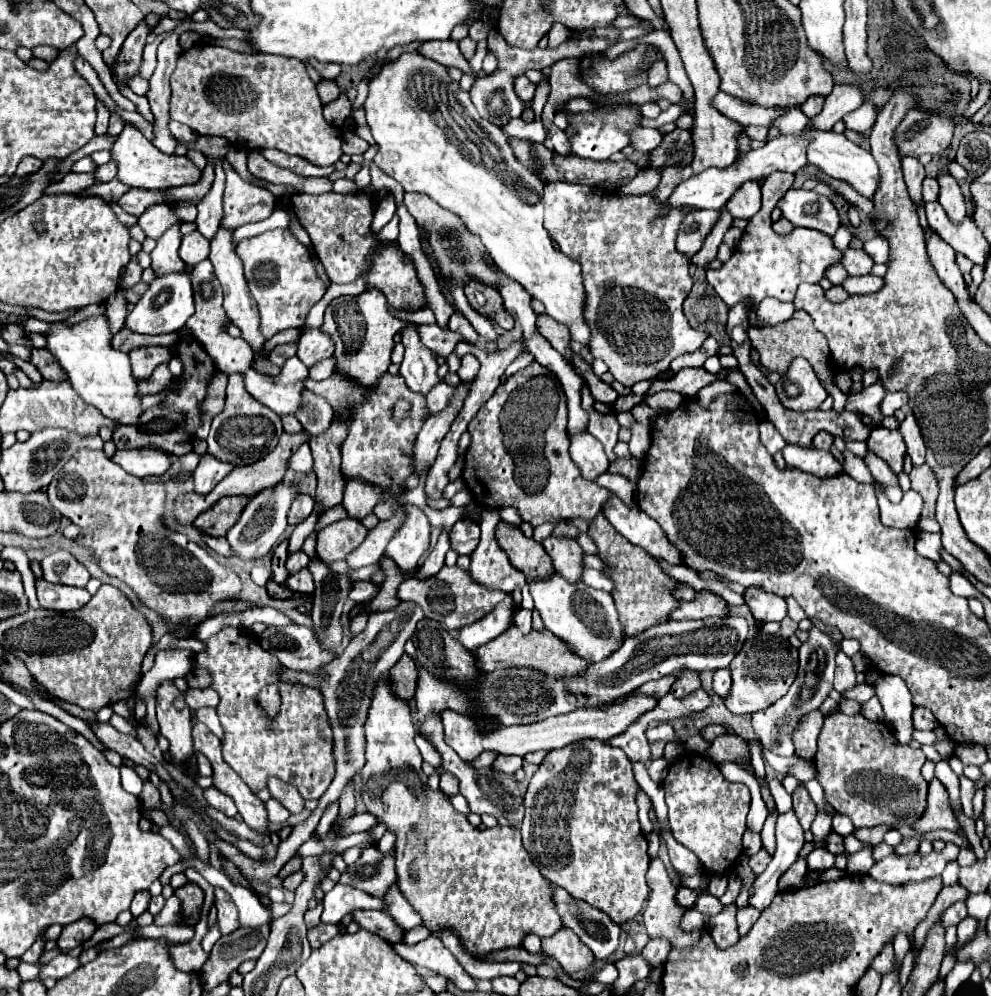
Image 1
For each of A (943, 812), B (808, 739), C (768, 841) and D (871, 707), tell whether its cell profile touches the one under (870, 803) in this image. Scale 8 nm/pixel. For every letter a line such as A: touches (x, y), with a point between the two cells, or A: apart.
A: touches (925, 808)
B: touches (817, 739)
C: apart
D: touches (870, 719)

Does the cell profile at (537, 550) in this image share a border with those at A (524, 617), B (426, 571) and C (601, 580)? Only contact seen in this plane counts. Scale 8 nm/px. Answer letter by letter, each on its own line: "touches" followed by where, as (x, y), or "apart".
A: apart
B: apart
C: apart

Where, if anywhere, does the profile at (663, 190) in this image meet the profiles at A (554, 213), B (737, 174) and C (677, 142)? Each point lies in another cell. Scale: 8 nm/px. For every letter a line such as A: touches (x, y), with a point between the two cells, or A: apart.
A: touches (658, 197)
B: touches (677, 185)
C: touches (675, 164)

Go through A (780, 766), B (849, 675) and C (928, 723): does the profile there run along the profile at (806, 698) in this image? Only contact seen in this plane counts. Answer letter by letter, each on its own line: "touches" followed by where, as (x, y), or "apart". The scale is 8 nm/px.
A: touches (775, 753)
B: touches (834, 667)
C: apart

